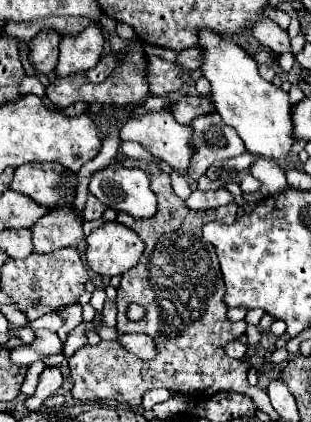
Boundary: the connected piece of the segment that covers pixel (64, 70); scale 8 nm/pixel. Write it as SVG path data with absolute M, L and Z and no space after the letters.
M95 21L85 29L85 33L77 33L77 37L63 37L55 67L57 77L69 77L95 67L103 55L103 43L103 33Z

